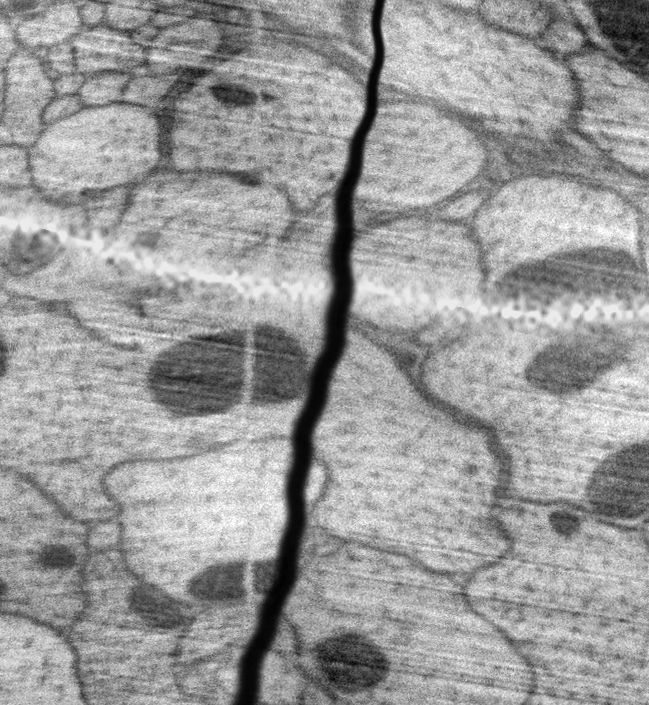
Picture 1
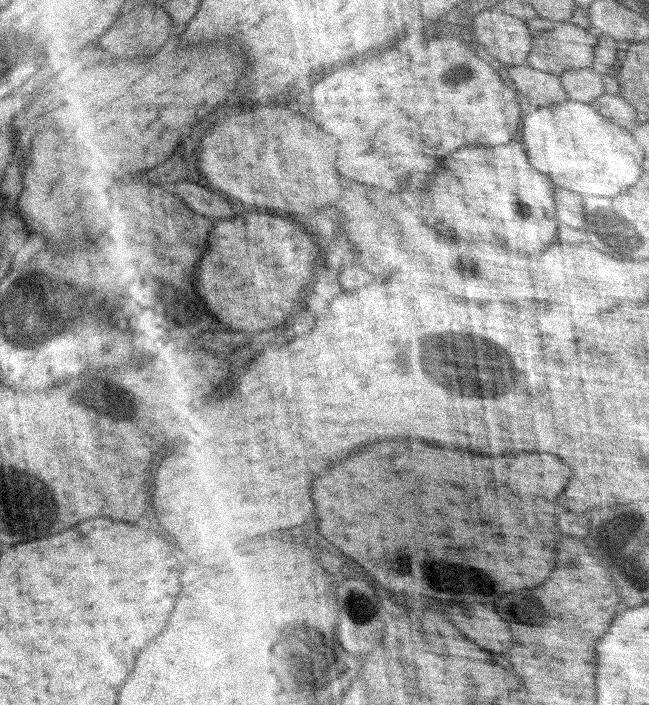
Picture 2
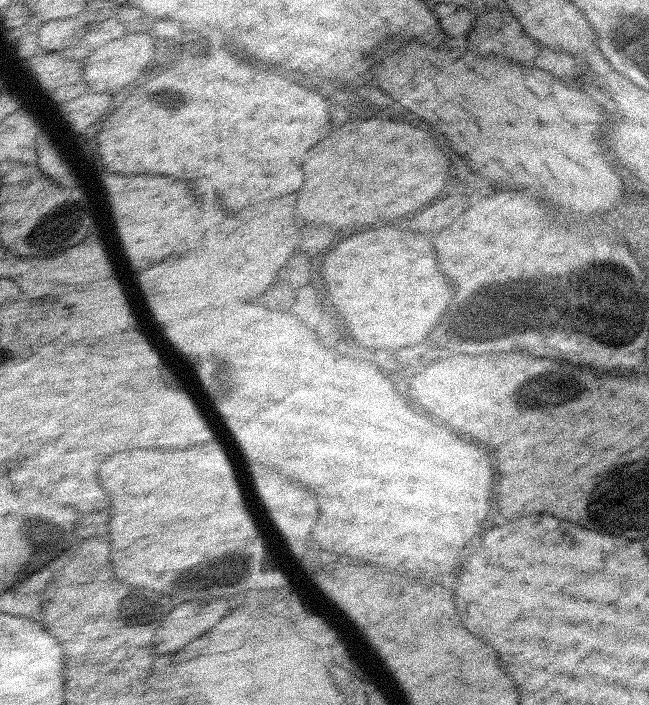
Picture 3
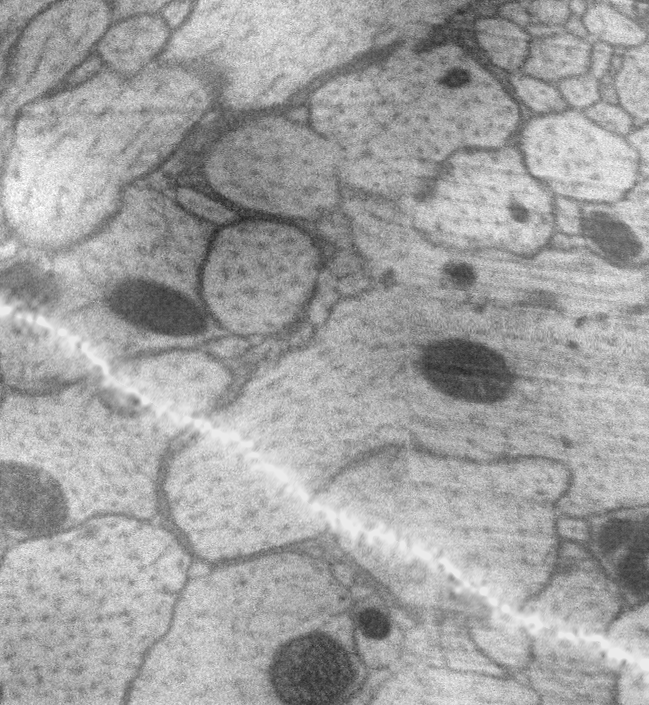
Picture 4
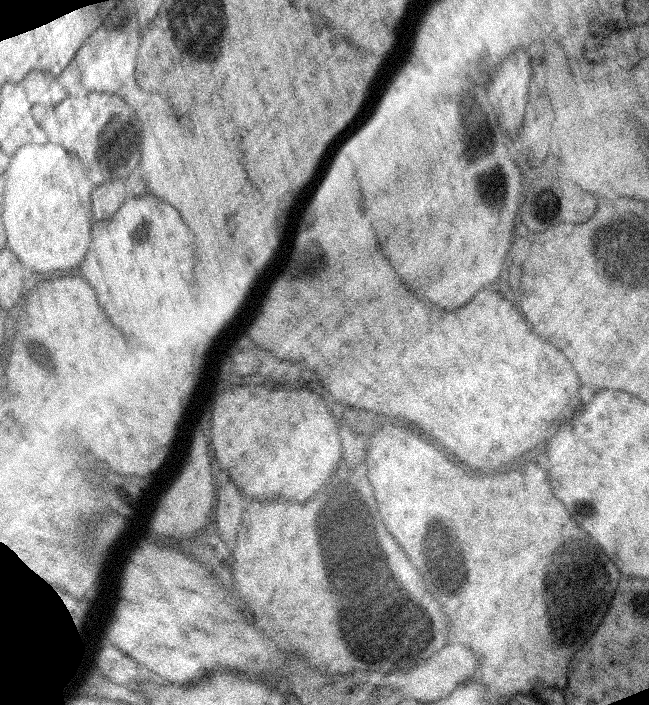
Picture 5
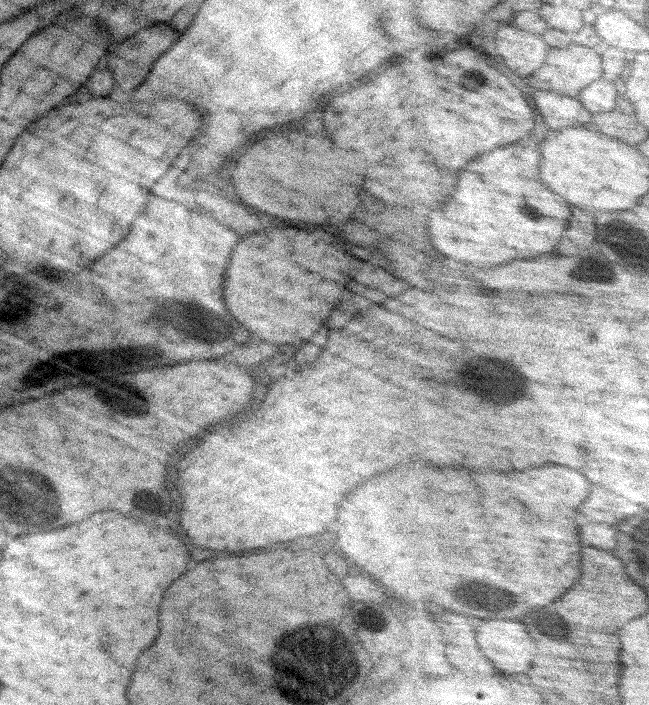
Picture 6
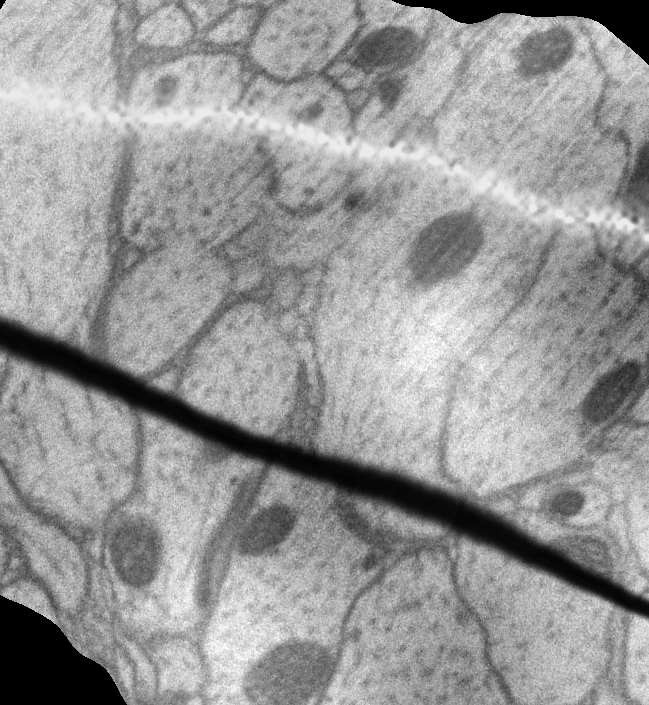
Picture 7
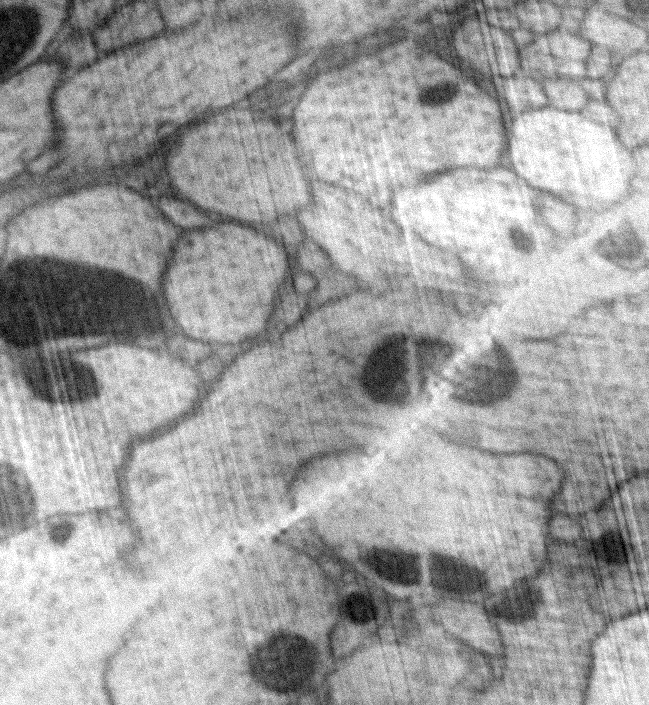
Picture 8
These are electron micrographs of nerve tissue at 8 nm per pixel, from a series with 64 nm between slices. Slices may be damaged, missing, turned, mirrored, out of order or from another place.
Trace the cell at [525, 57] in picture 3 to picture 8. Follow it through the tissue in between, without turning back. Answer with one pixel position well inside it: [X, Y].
[139, 21]

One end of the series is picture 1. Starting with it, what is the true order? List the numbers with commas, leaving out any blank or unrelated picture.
1, 8, 5, 3, 2, 4, 7, 6

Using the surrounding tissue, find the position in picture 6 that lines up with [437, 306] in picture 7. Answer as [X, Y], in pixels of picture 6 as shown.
[437, 404]

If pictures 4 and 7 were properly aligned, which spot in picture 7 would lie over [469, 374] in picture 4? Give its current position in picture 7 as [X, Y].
[442, 254]

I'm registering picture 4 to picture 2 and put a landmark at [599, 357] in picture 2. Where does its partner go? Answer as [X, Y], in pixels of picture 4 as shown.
[593, 362]

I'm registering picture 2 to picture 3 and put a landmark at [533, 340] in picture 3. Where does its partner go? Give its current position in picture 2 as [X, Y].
[111, 344]

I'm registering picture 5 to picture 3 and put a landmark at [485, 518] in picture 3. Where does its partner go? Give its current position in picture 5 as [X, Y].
[534, 442]

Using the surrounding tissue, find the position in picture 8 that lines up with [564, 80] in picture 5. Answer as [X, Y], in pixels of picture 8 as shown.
[467, 678]

